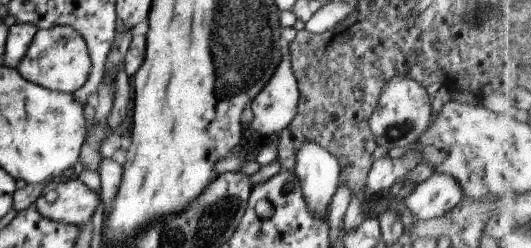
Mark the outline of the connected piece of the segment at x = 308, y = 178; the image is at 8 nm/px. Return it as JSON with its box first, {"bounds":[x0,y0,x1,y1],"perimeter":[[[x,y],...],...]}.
{"bounds":[293,142,340,216],"perimeter":[[[304,142],[296,154],[294,166],[293,173],[298,178],[310,212],[324,216],[338,190],[340,163],[323,146],[318,146],[316,142]]]}

